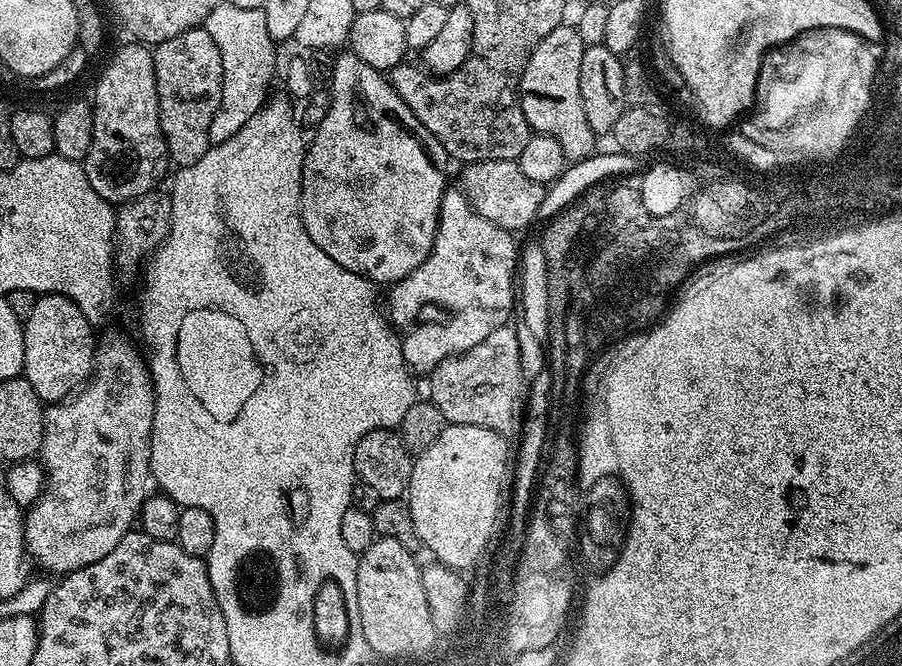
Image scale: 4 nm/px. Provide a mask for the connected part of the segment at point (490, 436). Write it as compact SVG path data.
M448 424L438 434L430 450L419 453L412 466L412 477L408 483L406 501L413 516L414 530L421 545L433 552L435 559L448 568L465 570L476 559L484 556L483 547L497 531L496 519L500 516L500 495L505 495L504 475L510 472L509 441L494 430L482 426Z

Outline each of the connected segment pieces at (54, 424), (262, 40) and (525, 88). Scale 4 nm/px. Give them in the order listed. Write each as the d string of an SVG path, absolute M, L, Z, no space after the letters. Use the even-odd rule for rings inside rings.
M120 332L101 335L96 345L96 366L88 383L71 398L49 403L44 409L44 437L38 460L47 469L46 488L49 493L52 491L52 496L41 495L27 509L24 547L29 557L48 572L76 572L106 558L106 554L110 554L110 550L114 550L137 523L150 488L148 459L152 453L156 392L152 389L152 375L148 373L145 353L137 345L136 348Z
M217 2L214 10L204 19L202 25L214 38L214 46L218 46L218 54L222 54L222 102L218 102L218 110L214 110L214 122L210 122L209 145L221 144L228 138L234 138L254 114L269 99L268 87L272 84L272 75L276 72L276 48L266 28L266 14L263 8L247 8L246 6L234 6L230 2Z
M561 22L557 28L550 30L542 42L530 54L526 62L526 70L522 74L520 83L520 105L522 114L526 114L526 122L533 133L549 136L558 142L562 148L565 161L575 162L584 160L597 151L596 140L598 133L586 122L586 110L582 106L582 90L580 89L580 75L582 74L582 54L586 45L582 42L582 34L578 34L575 26L568 22Z

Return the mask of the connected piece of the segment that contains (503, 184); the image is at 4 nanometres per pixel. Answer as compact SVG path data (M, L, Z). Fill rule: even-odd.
M479 160L477 164L469 164L463 170L462 191L472 203L472 209L499 228L506 228L516 234L519 233L519 228L526 227L532 219L535 221L541 215L545 185L526 178L517 161Z

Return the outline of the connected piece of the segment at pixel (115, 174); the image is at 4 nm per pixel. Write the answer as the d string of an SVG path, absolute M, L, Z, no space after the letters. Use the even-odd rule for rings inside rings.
M128 42L122 47L125 48L120 48L113 54L112 61L105 66L104 73L96 84L96 100L92 104L94 138L90 142L87 158L82 161L90 186L94 186L96 193L113 206L153 191L159 185L156 183L163 178L164 171L170 168L168 147L160 125L152 53L143 43Z

